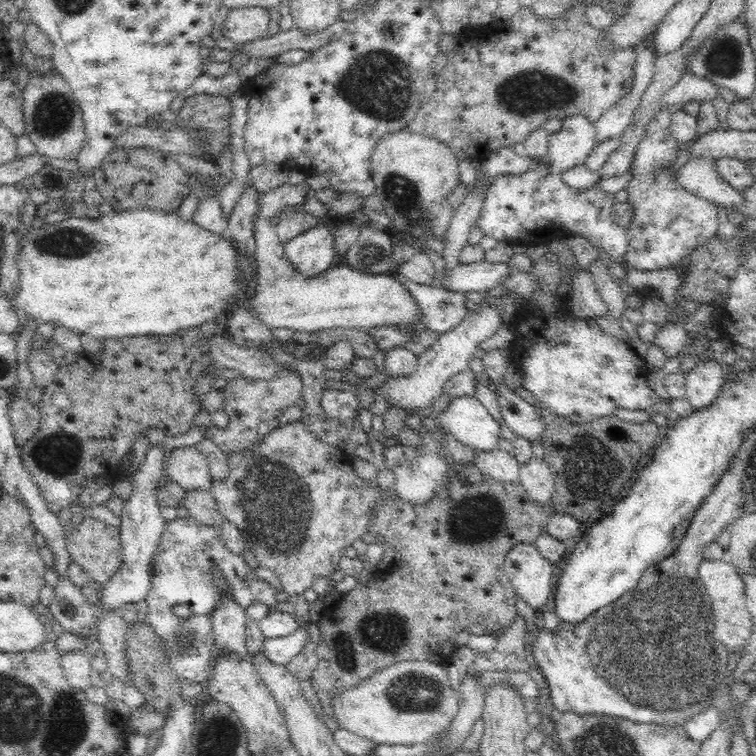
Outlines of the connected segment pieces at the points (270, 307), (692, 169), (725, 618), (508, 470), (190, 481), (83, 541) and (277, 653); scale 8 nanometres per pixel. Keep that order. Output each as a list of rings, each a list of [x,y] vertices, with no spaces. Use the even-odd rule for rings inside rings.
[[[256,216],[252,220],[256,243],[256,279],[250,289],[250,312],[268,327],[317,332],[328,328],[372,329],[397,325],[410,331],[410,324],[421,319],[414,298],[398,279],[384,273],[364,273],[347,264],[331,266],[315,277],[304,277],[290,267],[270,220]]]
[[[710,157],[690,158],[674,174],[674,183],[713,202],[720,209],[731,211],[731,207],[734,209],[738,204],[742,204],[744,195],[738,189],[730,187],[730,184],[718,175],[714,162],[716,159]]]
[[[727,558],[704,559],[698,566],[698,576],[707,589],[706,596],[713,608],[715,627],[713,637],[734,654],[744,649],[752,634],[753,618],[744,600],[744,582]]]
[[[494,448],[492,452],[478,451],[473,462],[480,472],[505,483],[519,481],[519,462],[514,455]]]
[[[195,446],[168,451],[165,472],[167,479],[177,482],[185,491],[210,488],[209,462]]]
[[[90,515],[78,518],[78,524],[70,528],[66,534],[67,551],[71,560],[82,566],[90,579],[100,586],[106,584],[122,564],[121,529],[108,525]]]
[[[297,628],[292,634],[282,638],[265,638],[262,653],[276,665],[287,666],[306,644],[307,629]]]

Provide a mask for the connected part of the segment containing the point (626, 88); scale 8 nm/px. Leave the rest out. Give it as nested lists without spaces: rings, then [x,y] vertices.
[[[588,1],[578,2],[565,8],[564,12],[556,18],[540,18],[534,14],[532,7],[521,6],[520,10],[508,19],[497,19],[491,26],[469,27],[463,32],[456,34],[446,34],[442,32],[438,38],[438,52],[446,59],[445,66],[435,77],[435,90],[431,100],[422,104],[421,108],[414,116],[414,120],[406,127],[410,132],[422,134],[428,138],[436,139],[452,149],[458,162],[465,158],[471,159],[474,163],[481,164],[482,161],[500,147],[512,147],[516,143],[523,143],[525,138],[537,128],[542,127],[547,120],[552,118],[564,120],[569,116],[582,115],[594,124],[610,107],[625,98],[632,88],[635,67],[635,46],[626,48],[614,48],[612,43],[605,37],[604,31],[594,28],[586,18],[585,12]]]

